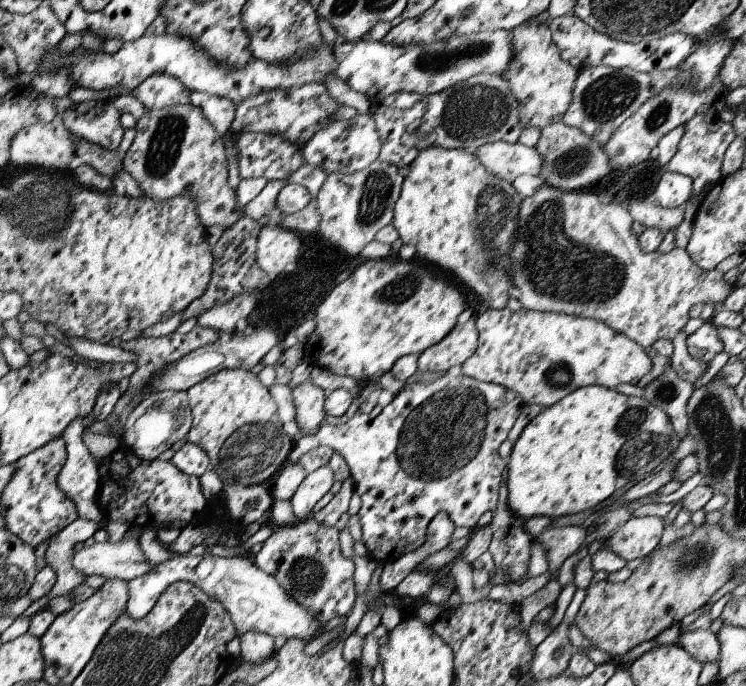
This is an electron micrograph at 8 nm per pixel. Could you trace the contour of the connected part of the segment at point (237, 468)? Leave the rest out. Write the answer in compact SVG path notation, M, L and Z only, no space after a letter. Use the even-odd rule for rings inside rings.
M239 369L222 370L212 374L210 378L199 382L187 390L189 410L192 410L193 422L188 432L188 442L200 446L210 458L212 470L222 478L224 484L238 484L245 481L254 473L262 472L265 467L280 460L282 466L288 461L290 448L284 448L281 438L281 420L277 413L277 404L270 394L269 388L260 383L254 372Z

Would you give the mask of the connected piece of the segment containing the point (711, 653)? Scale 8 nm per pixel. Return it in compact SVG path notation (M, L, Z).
M710 629L686 632L676 639L676 643L684 647L692 655L692 658L702 664L720 660L720 644L717 635L712 634Z

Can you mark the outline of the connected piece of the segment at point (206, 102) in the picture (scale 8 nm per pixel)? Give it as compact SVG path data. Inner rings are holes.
M194 91L190 92L190 104L202 110L221 137L231 130L236 105L228 98Z

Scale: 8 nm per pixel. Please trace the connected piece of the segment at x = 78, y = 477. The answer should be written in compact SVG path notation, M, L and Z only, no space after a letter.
M76 418L76 420L72 420L72 424L63 432L62 438L67 448L67 459L64 468L58 473L56 482L58 488L74 502L77 514L84 518L84 520L96 522L96 526L100 527L103 524L104 516L100 508L98 508L100 486L99 472L96 458L90 454L83 440L85 431L84 419L85 418Z

